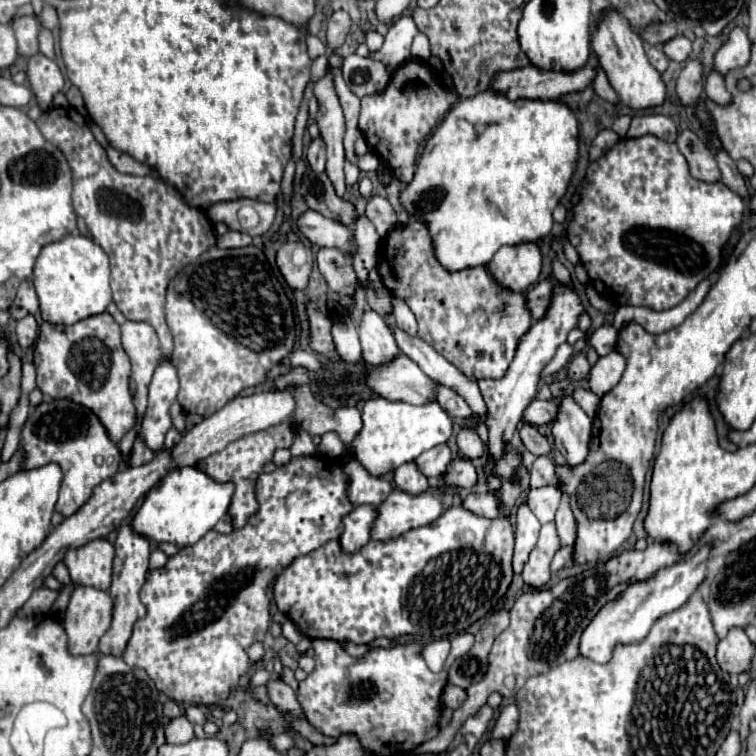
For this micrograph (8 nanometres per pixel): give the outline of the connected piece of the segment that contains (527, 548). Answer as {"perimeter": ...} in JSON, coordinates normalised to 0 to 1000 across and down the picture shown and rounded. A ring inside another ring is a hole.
{"perimeter":[[[690,668],[683,684],[683,721],[677,739],[679,755],[683,758],[690,758],[690,750],[698,742],[698,734],[712,716],[712,702],[714,702],[714,689],[698,673],[698,668]]]}

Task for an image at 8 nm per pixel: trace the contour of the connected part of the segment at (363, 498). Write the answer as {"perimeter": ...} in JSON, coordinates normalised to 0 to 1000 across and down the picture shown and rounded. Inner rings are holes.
{"perimeter":[[[468,607],[455,615],[455,626],[460,628],[460,660],[466,660],[466,668],[492,665],[492,671],[500,671],[519,649],[513,636],[505,631],[492,631]]]}

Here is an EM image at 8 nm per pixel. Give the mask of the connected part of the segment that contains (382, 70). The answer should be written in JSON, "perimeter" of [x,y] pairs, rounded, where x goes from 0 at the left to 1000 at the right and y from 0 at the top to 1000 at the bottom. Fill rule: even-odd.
{"perimeter":[[[460,73],[455,78],[455,107],[463,120],[474,128],[495,126],[513,112],[513,94],[503,81],[492,81],[489,75]]]}

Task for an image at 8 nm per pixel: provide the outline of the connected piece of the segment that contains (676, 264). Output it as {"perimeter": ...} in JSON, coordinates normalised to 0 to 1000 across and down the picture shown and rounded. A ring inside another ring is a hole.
{"perimeter":[[[852,179],[852,181],[841,181],[841,184],[823,184],[815,194],[810,194],[799,208],[794,208],[791,213],[783,213],[775,224],[775,242],[770,247],[770,263],[767,269],[759,274],[759,290],[751,295],[751,319],[762,327],[770,351],[778,358],[780,374],[786,377],[786,382],[807,401],[812,403],[854,403],[862,406],[865,411],[876,411],[884,406],[897,403],[899,398],[905,398],[905,393],[921,382],[921,377],[937,366],[942,358],[947,358],[955,348],[955,327],[960,324],[968,303],[981,292],[984,287],[984,266],[979,263],[979,258],[974,258],[971,253],[966,253],[958,242],[931,242],[923,239],[913,231],[910,226],[910,216],[905,210],[905,205],[897,200],[897,194],[892,189],[876,187],[865,179]]]}

